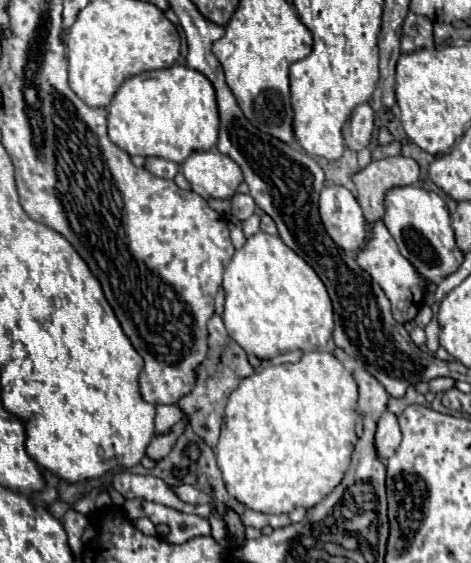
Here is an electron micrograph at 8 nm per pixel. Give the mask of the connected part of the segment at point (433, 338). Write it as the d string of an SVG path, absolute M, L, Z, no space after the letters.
M435 319L425 327L425 333L427 333L427 349L435 353L439 349L439 325Z

